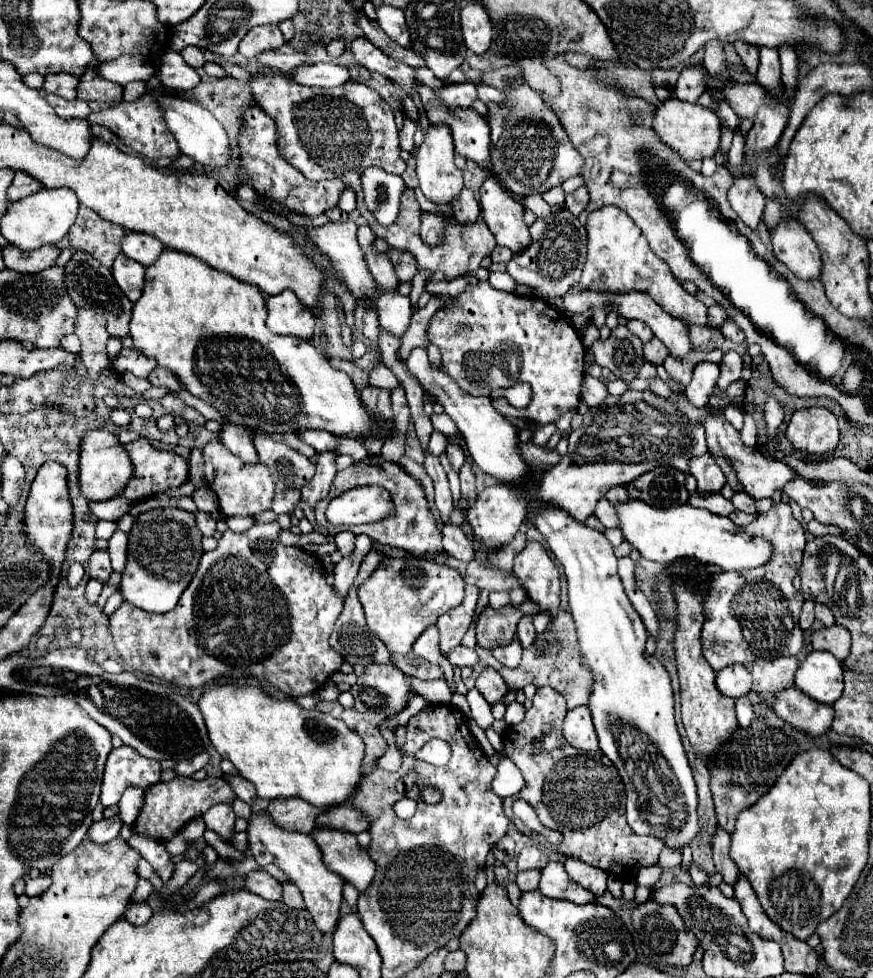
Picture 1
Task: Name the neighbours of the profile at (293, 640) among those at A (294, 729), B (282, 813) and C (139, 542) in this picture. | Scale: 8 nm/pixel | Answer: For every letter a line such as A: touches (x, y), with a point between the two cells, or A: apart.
A: touches (226, 680)
B: apart
C: touches (178, 599)

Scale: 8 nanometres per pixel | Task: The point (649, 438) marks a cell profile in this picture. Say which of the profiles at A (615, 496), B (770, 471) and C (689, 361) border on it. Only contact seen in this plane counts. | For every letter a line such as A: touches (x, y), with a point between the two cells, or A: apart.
A: touches (612, 487)
B: touches (705, 437)
C: apart

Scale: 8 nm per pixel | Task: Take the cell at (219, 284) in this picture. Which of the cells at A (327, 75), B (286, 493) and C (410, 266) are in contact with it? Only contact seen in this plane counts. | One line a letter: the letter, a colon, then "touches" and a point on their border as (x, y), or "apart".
A: apart
B: touches (261, 431)
C: apart

